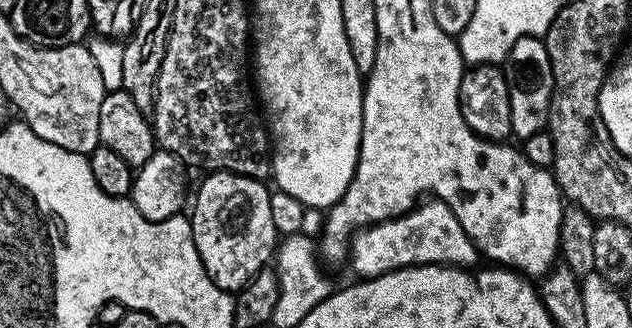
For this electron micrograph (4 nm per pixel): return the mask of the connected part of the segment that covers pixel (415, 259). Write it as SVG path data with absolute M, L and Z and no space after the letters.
M422 201L398 218L374 222L372 226L354 233L349 243L347 262L348 265L353 265L358 279L378 278L387 272L395 272L408 266L473 268L478 265L477 245L470 240L467 232L463 232L463 224L459 224L455 212L451 212L445 202L428 201Z

